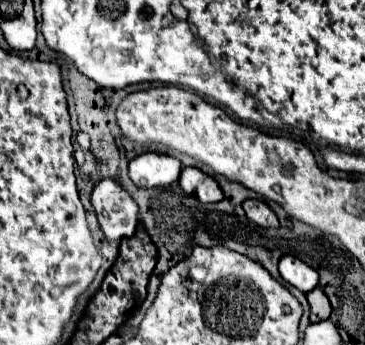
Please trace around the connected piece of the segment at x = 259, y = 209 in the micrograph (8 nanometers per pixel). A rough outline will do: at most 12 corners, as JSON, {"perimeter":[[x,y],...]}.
{"perimeter":[[246,200],[244,212],[264,228],[278,228],[278,218],[262,200]]}

